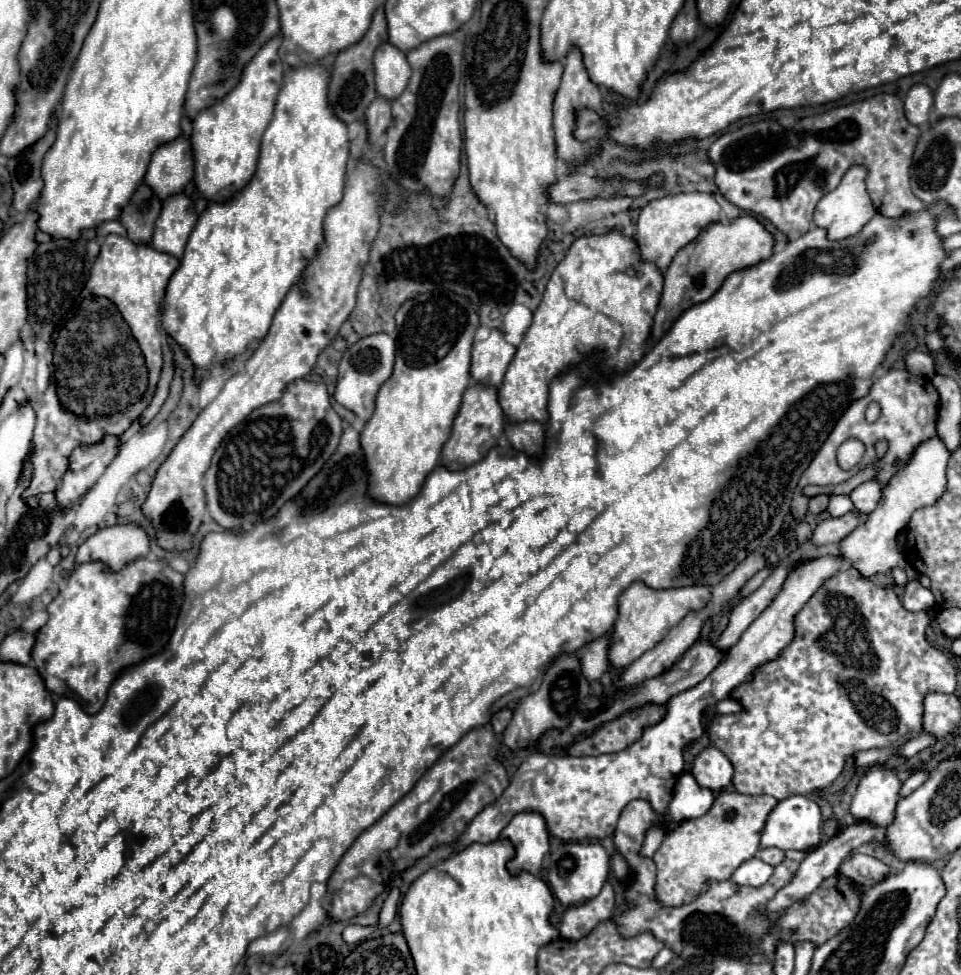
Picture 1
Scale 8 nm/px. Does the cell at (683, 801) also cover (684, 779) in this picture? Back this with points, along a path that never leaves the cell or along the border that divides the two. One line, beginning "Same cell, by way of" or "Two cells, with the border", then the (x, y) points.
Same cell, by way of (682, 790)

